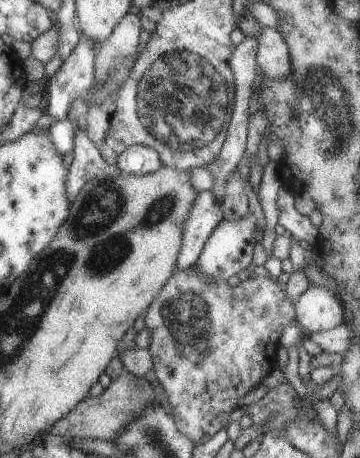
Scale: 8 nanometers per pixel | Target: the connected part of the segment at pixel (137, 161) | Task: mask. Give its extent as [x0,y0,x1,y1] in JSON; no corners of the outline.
[116,145,160,175]

